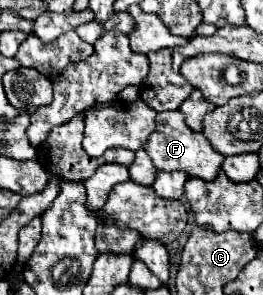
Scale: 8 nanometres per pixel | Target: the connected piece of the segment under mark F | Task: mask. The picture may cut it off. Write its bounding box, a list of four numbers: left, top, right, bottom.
[144,111,224,181]

